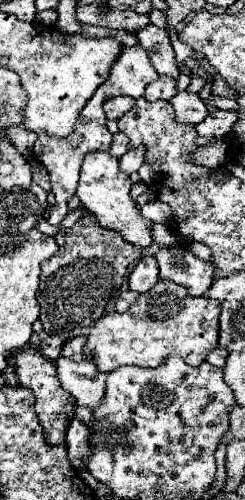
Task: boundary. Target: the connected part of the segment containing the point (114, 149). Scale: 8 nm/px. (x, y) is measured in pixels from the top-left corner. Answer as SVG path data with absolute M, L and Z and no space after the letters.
M116 133L114 135L114 141L112 141L112 145L110 145L110 155L114 155L114 157L122 157L126 151L128 151L130 147L128 147L128 139L122 135L122 133Z

